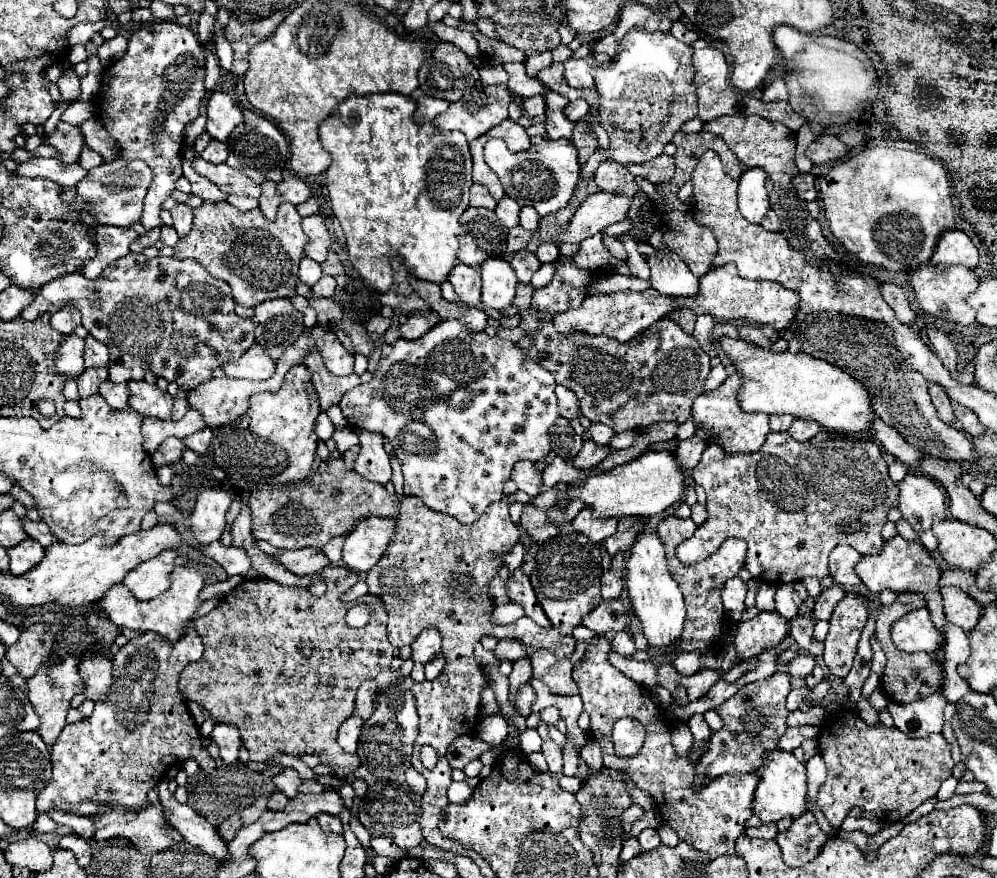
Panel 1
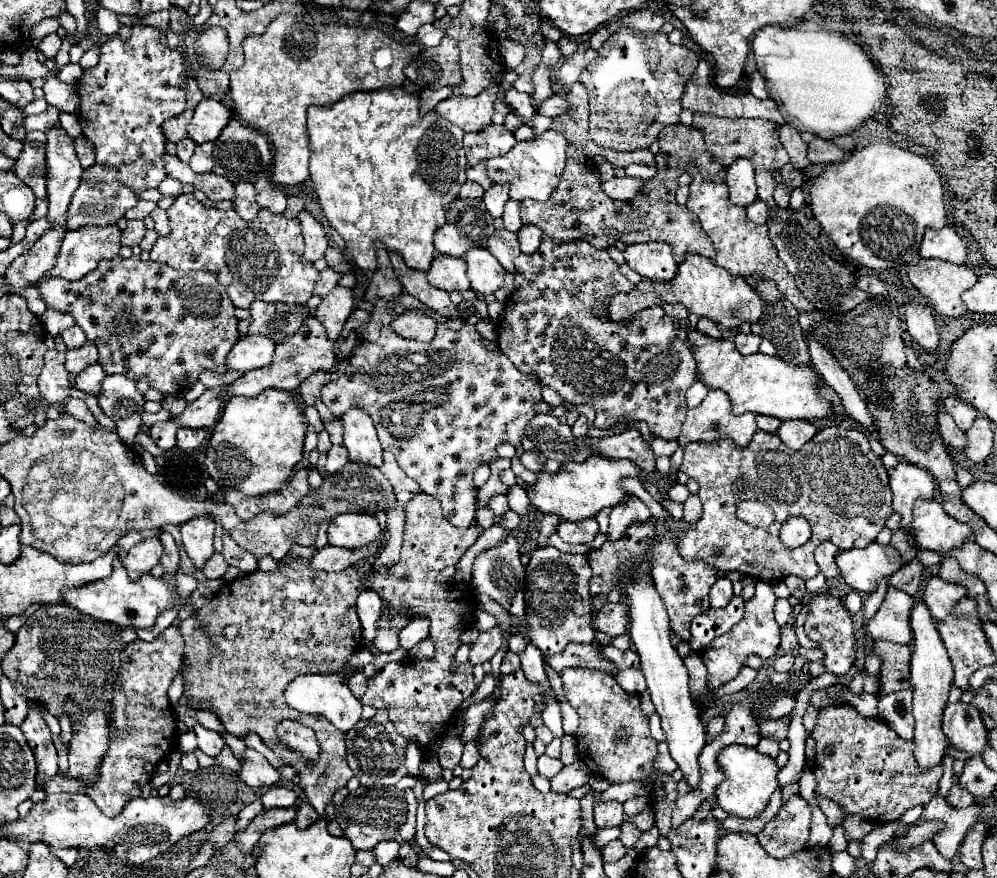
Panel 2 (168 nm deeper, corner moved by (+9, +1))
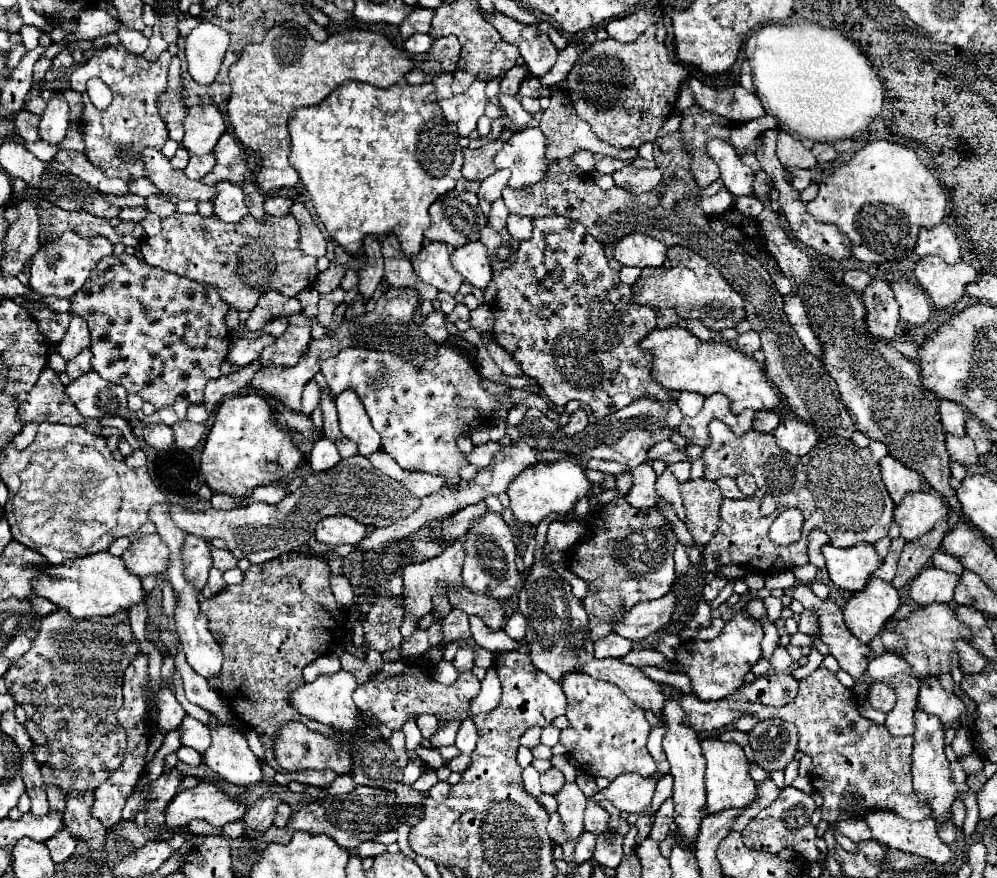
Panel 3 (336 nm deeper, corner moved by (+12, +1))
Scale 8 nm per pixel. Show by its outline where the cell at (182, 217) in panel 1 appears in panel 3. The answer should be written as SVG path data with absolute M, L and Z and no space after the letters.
M148 213L146 219L142 221L142 227L146 235L158 235L160 233L160 217L156 213Z

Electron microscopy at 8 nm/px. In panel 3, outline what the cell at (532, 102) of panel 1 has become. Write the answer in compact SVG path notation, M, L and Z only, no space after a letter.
M498 95L498 101L506 113L506 117L516 125L516 127L526 127L532 121L532 115L526 113L520 105L520 97L516 95Z

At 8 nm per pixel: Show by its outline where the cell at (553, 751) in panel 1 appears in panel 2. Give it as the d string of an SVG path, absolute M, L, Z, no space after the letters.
M541 755L539 757L539 773L545 777L545 779L553 779L559 771L563 769L563 763L559 759L551 759L547 755Z

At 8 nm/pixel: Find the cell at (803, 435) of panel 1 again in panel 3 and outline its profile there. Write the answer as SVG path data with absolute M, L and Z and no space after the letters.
M784 419L774 429L774 437L784 451L798 455L798 457L806 455L818 441L816 431L802 419Z

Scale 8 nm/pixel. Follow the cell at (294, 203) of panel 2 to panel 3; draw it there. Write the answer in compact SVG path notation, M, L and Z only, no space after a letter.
M268 197L266 199L268 215L284 217L284 215L290 213L290 207L292 207L292 199L288 199L288 197Z

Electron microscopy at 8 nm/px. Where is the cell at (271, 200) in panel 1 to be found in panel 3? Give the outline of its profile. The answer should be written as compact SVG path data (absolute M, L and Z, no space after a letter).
M230 181L218 183L216 189L218 197L214 199L214 213L218 215L218 219L226 223L242 221L248 215L248 207L244 203L244 191Z

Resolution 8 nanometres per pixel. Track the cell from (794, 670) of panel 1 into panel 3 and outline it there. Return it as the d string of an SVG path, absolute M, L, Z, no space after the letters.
M780 645L780 647L774 651L774 655L770 657L770 665L772 665L772 669L774 669L774 671L778 671L778 673L782 673L782 671L788 671L788 669L790 669L792 659L790 659L790 655L788 655L786 647L782 647L782 645Z

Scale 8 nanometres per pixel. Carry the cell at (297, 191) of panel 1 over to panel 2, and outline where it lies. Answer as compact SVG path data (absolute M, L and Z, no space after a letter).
M261 177L255 183L255 201L259 207L269 209L271 213L283 213L287 207L287 195L279 185L275 185L269 177Z

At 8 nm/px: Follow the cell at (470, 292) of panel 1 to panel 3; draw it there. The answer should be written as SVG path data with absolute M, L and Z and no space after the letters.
M426 241L422 245L422 251L418 257L412 259L414 271L420 277L420 281L434 285L438 291L446 291L450 295L456 295L464 279L456 273L456 269L450 263L452 249L446 243L430 243Z

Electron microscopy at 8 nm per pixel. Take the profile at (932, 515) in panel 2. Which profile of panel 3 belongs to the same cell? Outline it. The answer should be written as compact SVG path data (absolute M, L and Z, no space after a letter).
M930 491L908 493L894 509L896 523L900 525L902 537L906 541L916 541L928 531L934 529L936 523L948 517L948 507L944 505L940 495L932 495Z

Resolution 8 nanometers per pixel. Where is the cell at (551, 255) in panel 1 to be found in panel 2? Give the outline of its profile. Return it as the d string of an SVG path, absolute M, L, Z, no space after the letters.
M523 225L519 231L519 247L523 253L535 253L541 243L541 231L535 225Z

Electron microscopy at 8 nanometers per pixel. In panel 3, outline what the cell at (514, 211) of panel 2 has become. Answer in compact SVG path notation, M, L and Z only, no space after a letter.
M498 199L498 201L492 203L492 211L490 211L488 225L492 225L494 229L504 229L504 227L506 227L506 219L508 219L508 215L510 215L508 207L504 205L502 199Z

